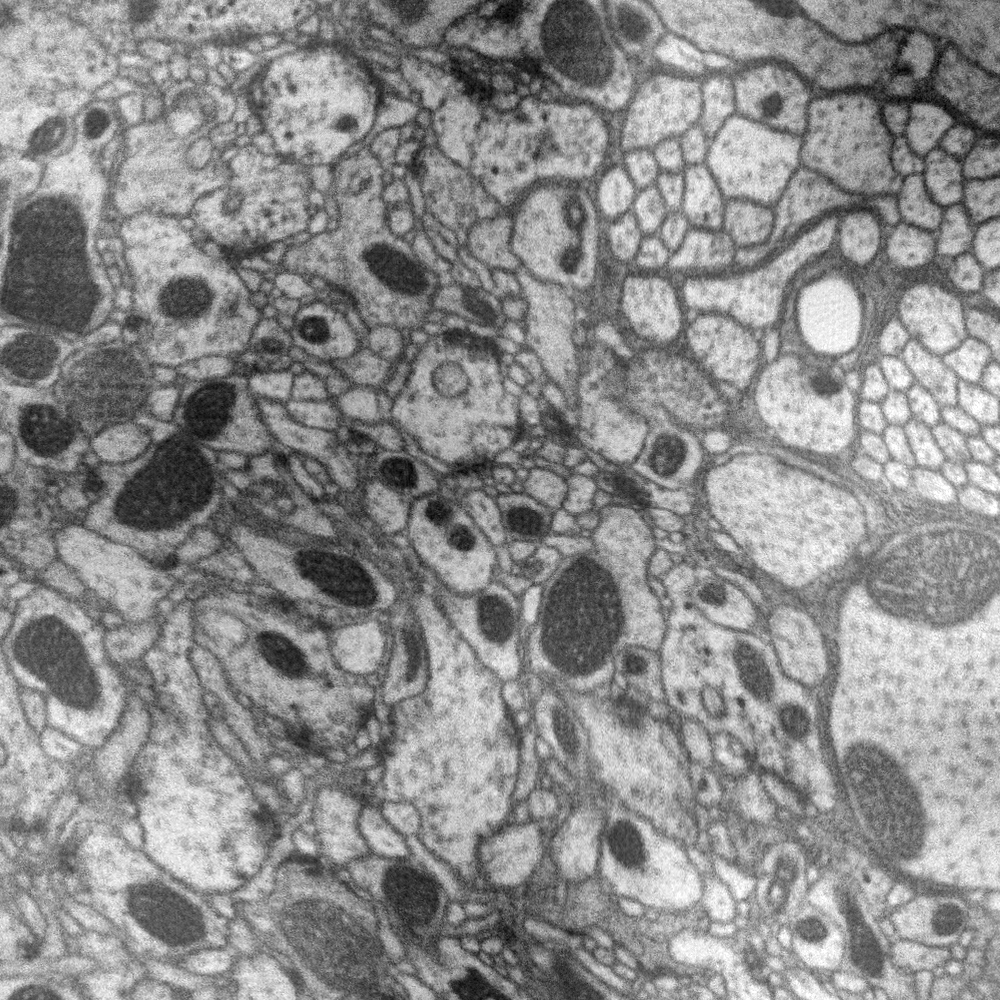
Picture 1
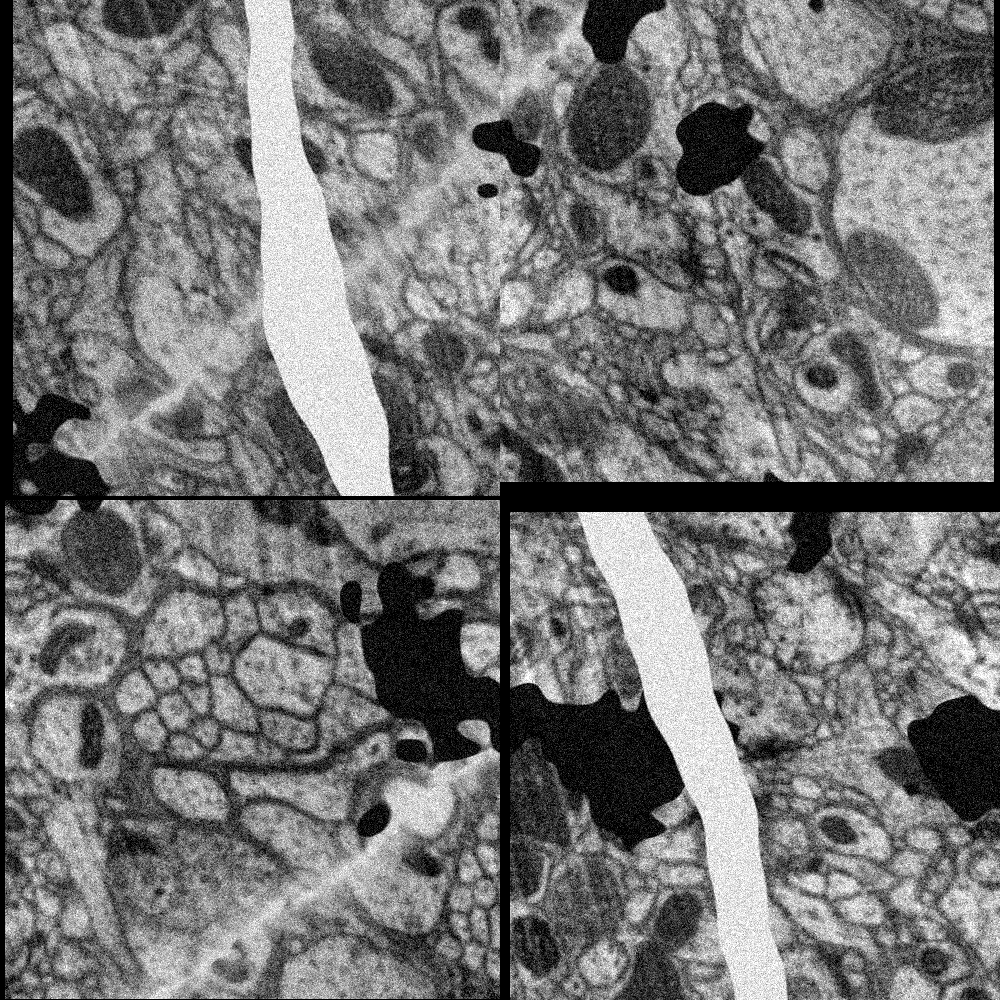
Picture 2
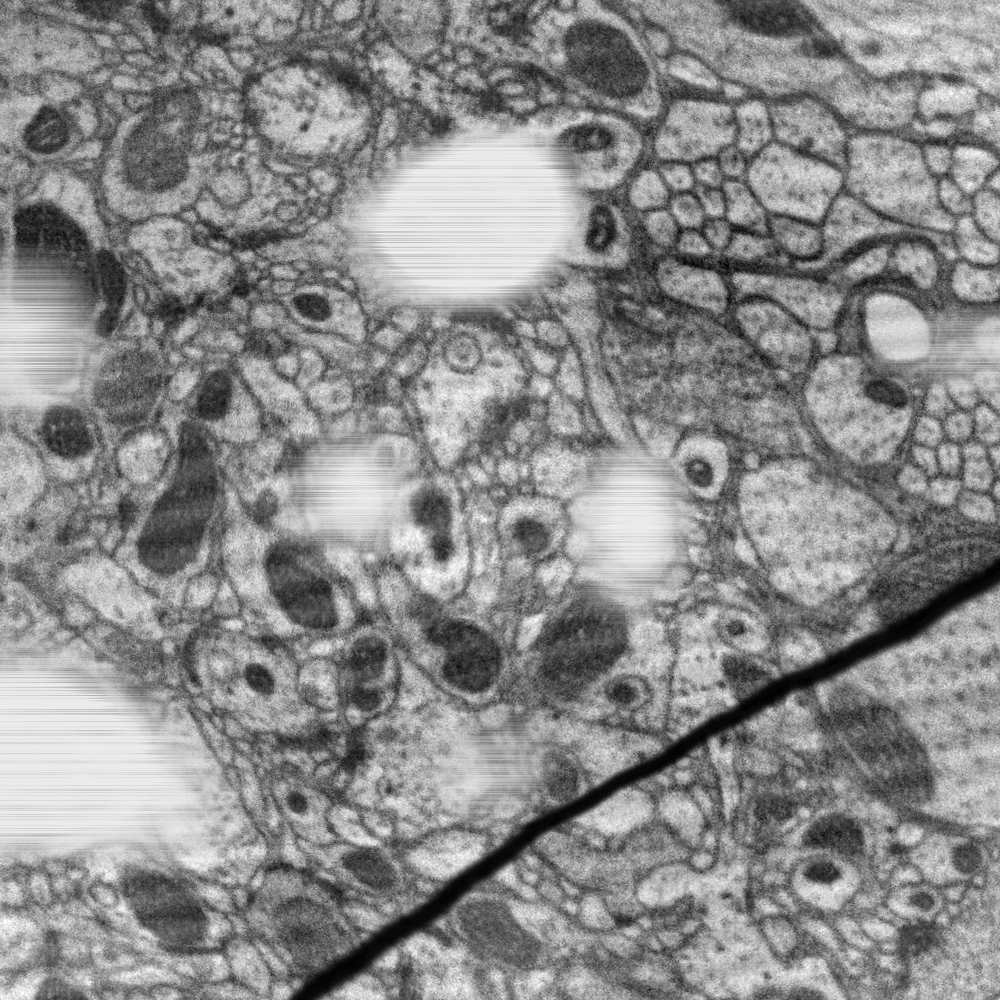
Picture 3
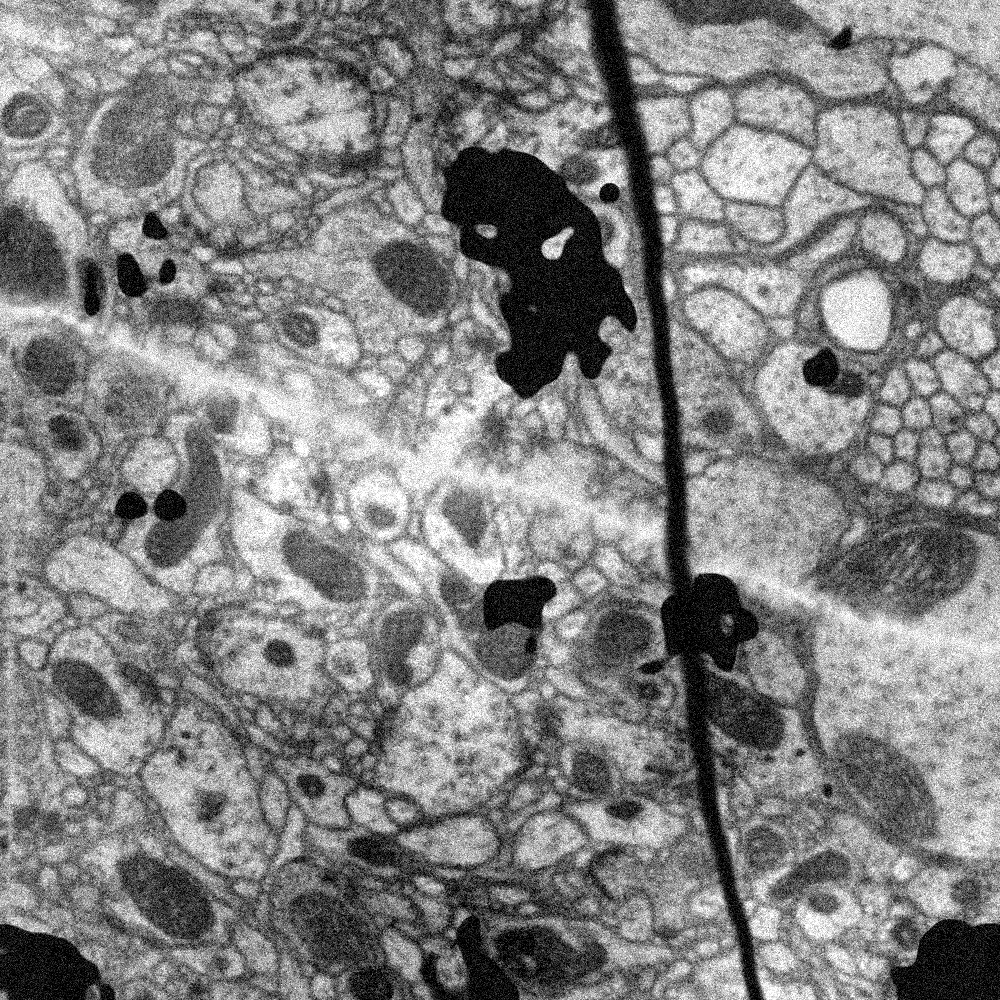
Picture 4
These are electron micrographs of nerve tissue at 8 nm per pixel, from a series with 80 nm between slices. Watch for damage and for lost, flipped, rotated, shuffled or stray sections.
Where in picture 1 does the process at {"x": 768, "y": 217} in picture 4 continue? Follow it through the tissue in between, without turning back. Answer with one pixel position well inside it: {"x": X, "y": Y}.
{"x": 748, "y": 224}

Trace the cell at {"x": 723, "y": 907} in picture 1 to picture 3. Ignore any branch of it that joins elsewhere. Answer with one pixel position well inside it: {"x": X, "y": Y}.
{"x": 676, "y": 806}

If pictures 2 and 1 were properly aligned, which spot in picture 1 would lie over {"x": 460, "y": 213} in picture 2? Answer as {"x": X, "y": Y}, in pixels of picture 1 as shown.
{"x": 426, "y": 732}

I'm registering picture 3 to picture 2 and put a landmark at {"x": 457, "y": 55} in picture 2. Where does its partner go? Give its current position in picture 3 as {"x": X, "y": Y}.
{"x": 405, "y": 560}

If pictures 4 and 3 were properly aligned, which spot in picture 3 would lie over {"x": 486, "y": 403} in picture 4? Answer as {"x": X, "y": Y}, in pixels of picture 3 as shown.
{"x": 493, "y": 382}

